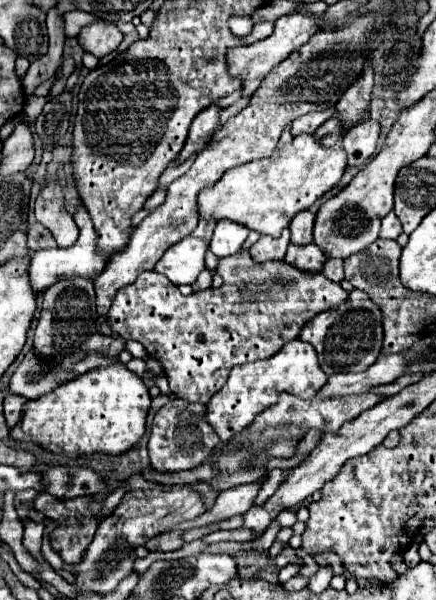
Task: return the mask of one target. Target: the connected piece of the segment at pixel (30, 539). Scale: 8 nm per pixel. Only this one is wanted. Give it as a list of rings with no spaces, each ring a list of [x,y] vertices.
[[[26,522],[24,526],[24,546],[30,546],[30,550],[34,550],[34,558],[38,562],[45,562],[40,554],[40,540],[44,534],[44,524],[36,524],[36,522]]]

